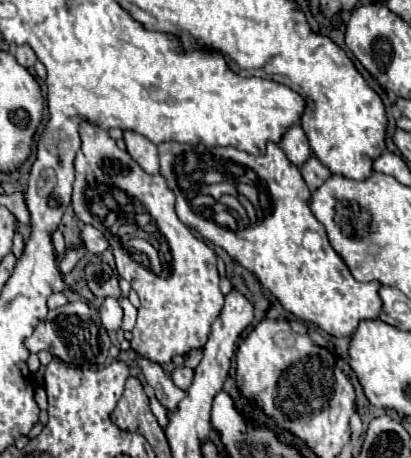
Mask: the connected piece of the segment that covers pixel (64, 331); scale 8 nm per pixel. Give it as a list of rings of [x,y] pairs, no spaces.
[[[77,300],[59,306],[55,310],[49,310],[49,314],[37,324],[35,332],[25,340],[25,346],[33,354],[47,350],[59,360],[67,364],[75,364],[79,368],[103,368],[109,356],[111,340],[107,336],[107,330],[101,326],[99,312],[89,304]]]

